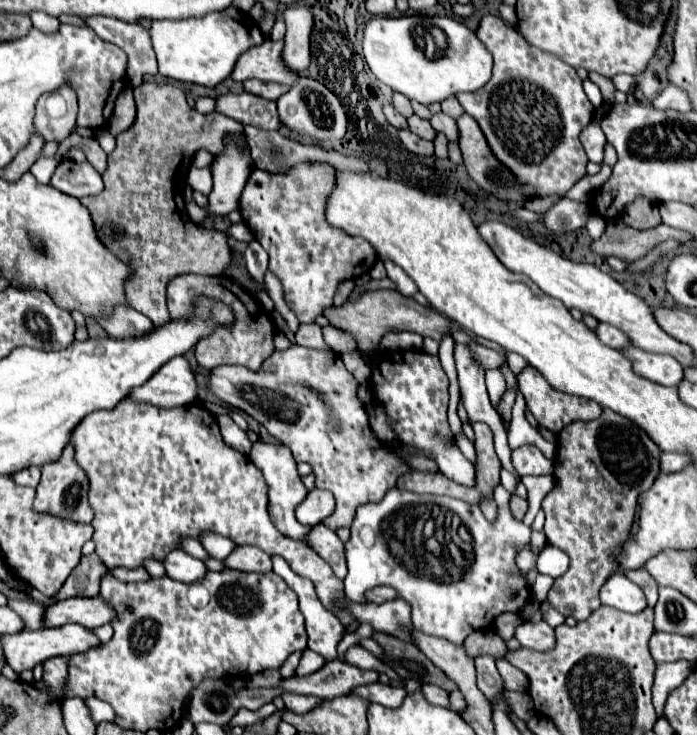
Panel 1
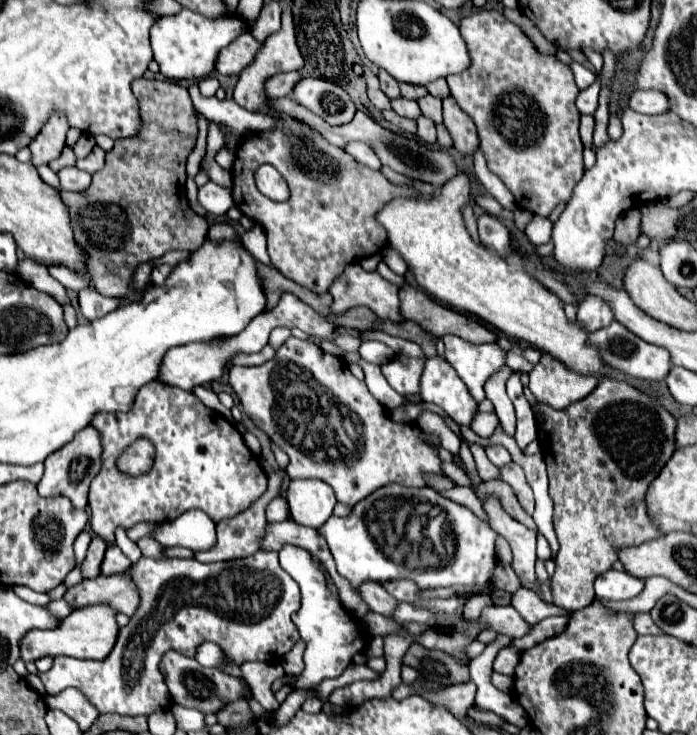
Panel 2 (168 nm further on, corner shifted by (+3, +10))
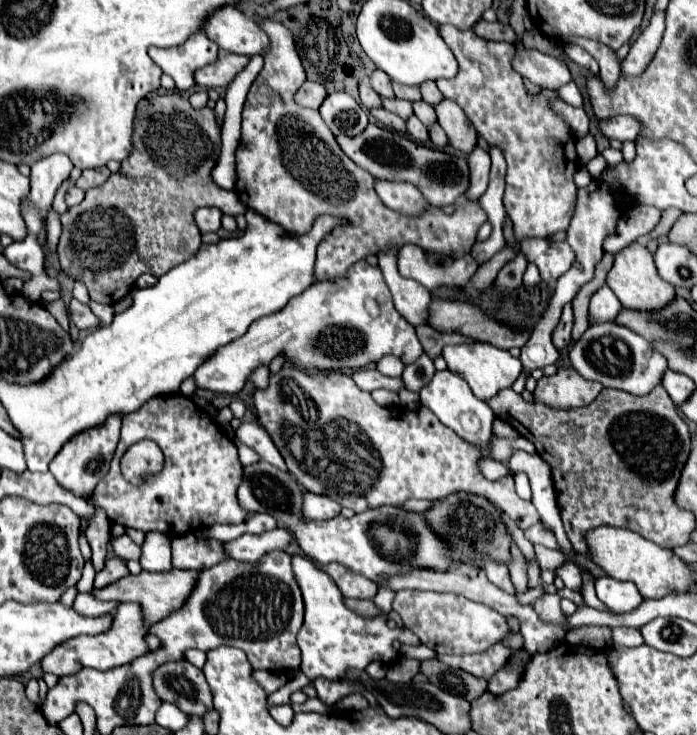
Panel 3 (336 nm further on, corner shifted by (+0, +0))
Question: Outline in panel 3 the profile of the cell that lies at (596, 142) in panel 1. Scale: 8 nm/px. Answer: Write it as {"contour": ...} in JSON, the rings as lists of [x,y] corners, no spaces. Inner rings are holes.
{"contour":[[[591,132],[587,136],[583,136],[583,138],[579,138],[577,144],[575,144],[575,148],[577,148],[581,164],[587,164],[597,154],[597,144],[595,144],[595,138],[593,138]]]}

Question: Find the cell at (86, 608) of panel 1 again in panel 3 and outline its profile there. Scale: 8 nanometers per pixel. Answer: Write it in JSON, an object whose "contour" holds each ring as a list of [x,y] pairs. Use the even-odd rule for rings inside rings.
{"contour":[[[141,570],[137,576],[129,574],[101,590],[93,590],[91,594],[97,600],[107,600],[107,602],[137,602],[141,606],[143,612],[143,622],[145,626],[151,626],[155,622],[159,622],[161,618],[165,618],[169,612],[173,612],[173,608],[179,608],[185,602],[185,596],[189,596],[191,588],[195,586],[197,580],[197,572],[195,570],[171,570],[171,572],[149,572],[149,570]]]}

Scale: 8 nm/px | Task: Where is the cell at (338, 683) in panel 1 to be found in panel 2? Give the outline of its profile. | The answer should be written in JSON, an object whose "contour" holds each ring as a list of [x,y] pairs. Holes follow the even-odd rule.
{"contour":[[[166,652],[166,656],[162,658],[162,664],[160,664],[160,672],[164,674],[166,686],[170,690],[170,696],[174,698],[174,702],[184,708],[194,708],[202,714],[214,714],[224,704],[244,696],[244,684],[240,678],[228,676],[228,674],[220,672],[218,668],[204,668],[194,658],[182,656],[178,652]]]}

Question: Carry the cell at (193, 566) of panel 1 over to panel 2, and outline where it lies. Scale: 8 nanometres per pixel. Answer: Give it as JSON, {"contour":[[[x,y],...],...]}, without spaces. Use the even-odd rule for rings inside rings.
{"contour":[[[144,536],[144,538],[140,538],[140,540],[138,540],[138,548],[142,550],[142,556],[150,556],[150,558],[164,558],[164,554],[162,554],[164,546],[162,546],[162,544],[158,544],[156,540],[148,538],[148,536]]]}

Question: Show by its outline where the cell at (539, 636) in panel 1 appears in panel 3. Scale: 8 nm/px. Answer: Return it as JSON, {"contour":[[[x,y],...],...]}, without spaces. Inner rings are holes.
{"contour":[[[399,590],[395,592],[393,610],[401,616],[403,624],[411,628],[425,646],[439,654],[477,654],[485,652],[511,634],[507,618],[493,608],[467,600],[457,594]]]}

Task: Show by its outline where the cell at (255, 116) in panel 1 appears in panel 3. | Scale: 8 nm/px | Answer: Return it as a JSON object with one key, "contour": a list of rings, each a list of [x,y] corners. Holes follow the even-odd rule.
{"contour":[[[369,124],[355,138],[337,136],[337,144],[357,166],[367,170],[375,178],[415,184],[425,196],[425,200],[433,206],[453,204],[469,186],[469,166],[463,156],[451,156],[447,152],[421,146],[399,132],[379,128],[377,124]],[[449,164],[451,164],[451,174],[449,174]]]}

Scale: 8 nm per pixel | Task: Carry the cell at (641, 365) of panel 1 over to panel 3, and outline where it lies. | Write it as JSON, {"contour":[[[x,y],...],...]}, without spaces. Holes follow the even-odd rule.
{"contour":[[[617,324],[591,326],[571,348],[569,352],[573,368],[589,380],[597,380],[607,388],[625,390],[629,394],[645,396],[657,384],[661,384],[667,370],[667,360],[651,348],[651,344],[635,334],[633,330]]]}

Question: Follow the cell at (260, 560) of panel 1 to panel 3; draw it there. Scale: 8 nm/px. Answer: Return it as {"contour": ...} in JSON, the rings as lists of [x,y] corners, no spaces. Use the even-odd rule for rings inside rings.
{"contour":[[[193,534],[173,538],[173,568],[203,570],[223,560],[229,560],[229,556],[225,554],[225,542],[219,542],[215,538],[195,540]]]}

